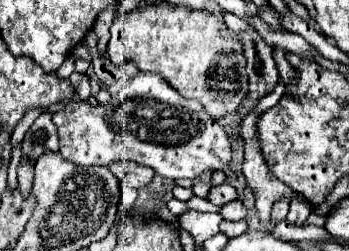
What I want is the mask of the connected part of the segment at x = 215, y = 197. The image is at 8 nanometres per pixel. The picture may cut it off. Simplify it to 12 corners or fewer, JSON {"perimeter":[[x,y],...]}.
{"perimeter":[[232,184],[214,186],[208,200],[216,206],[224,206],[238,198]]}

